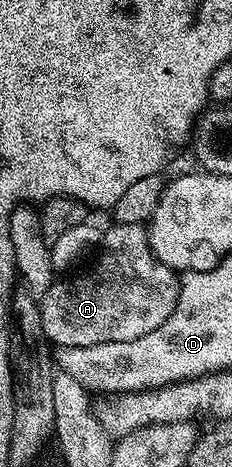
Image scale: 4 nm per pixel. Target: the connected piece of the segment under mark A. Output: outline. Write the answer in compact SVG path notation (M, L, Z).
M113 222L111 226L109 231L103 232L102 246L95 256L96 264L85 275L76 275L61 283L60 280L54 281L39 300L42 329L49 344L56 347L89 347L114 341L134 341L138 337L146 337L146 333L154 333L154 329L158 329L158 325L162 325L162 321L166 321L166 317L174 313L181 276L156 259L156 254L148 243L147 226L143 223L117 222Z

